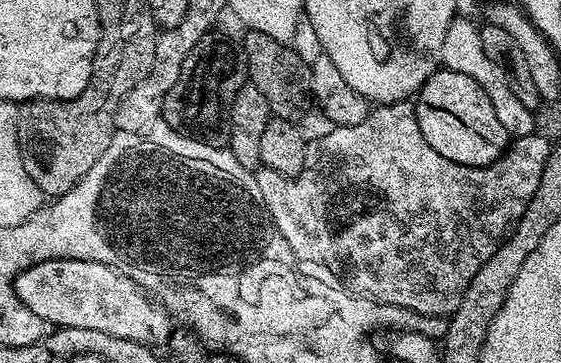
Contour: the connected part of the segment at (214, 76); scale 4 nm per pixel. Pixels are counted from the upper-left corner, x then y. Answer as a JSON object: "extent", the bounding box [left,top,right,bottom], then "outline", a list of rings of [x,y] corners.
{"extent":[161,33,247,147],"outline":[[[206,33],[187,53],[187,61],[183,61],[177,83],[171,85],[171,89],[165,95],[161,106],[161,119],[164,126],[172,131],[178,131],[180,135],[186,135],[189,139],[196,139],[199,143],[206,143],[212,147],[225,147],[229,141],[229,135],[233,126],[229,120],[229,107],[235,101],[235,93],[239,93],[241,87],[247,83],[247,67],[242,56],[233,52],[233,47],[218,33]]]}

